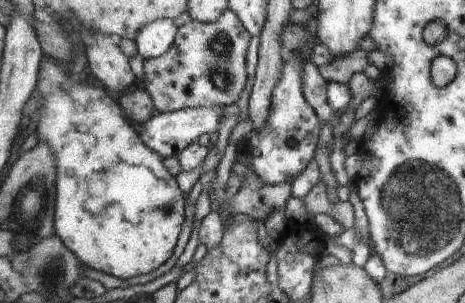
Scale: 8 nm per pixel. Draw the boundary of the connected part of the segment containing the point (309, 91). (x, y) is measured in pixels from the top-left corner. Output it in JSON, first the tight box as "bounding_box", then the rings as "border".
{"bounding_box":[301,59,335,123],"border":[[[306,59],[301,66],[303,66],[303,78],[301,80],[304,84],[304,97],[313,106],[316,115],[327,123],[335,112],[328,101],[328,81],[323,79],[318,66],[309,59]]]}

